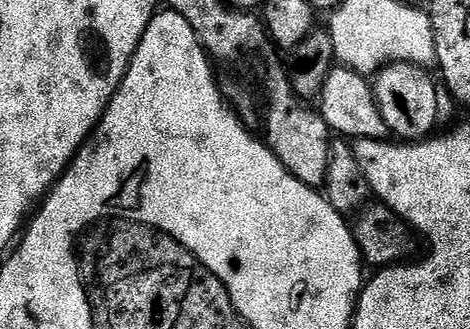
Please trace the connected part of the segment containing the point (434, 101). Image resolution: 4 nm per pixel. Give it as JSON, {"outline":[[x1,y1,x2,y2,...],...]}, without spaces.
{"outline":[[387,64,373,81,374,97,386,123,386,131,399,141,425,140,438,124,439,85,436,80,434,85,433,78,426,72,429,71,417,64]]}

